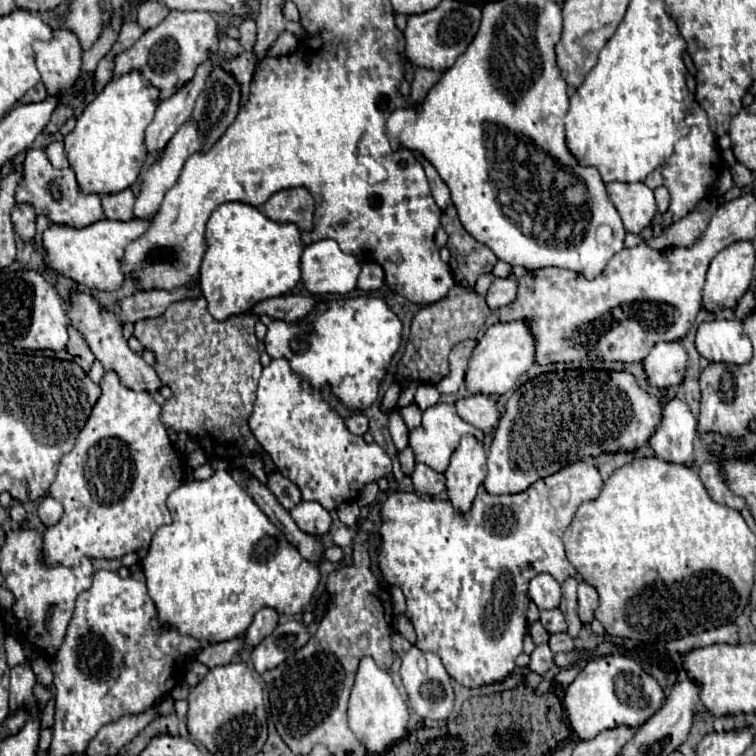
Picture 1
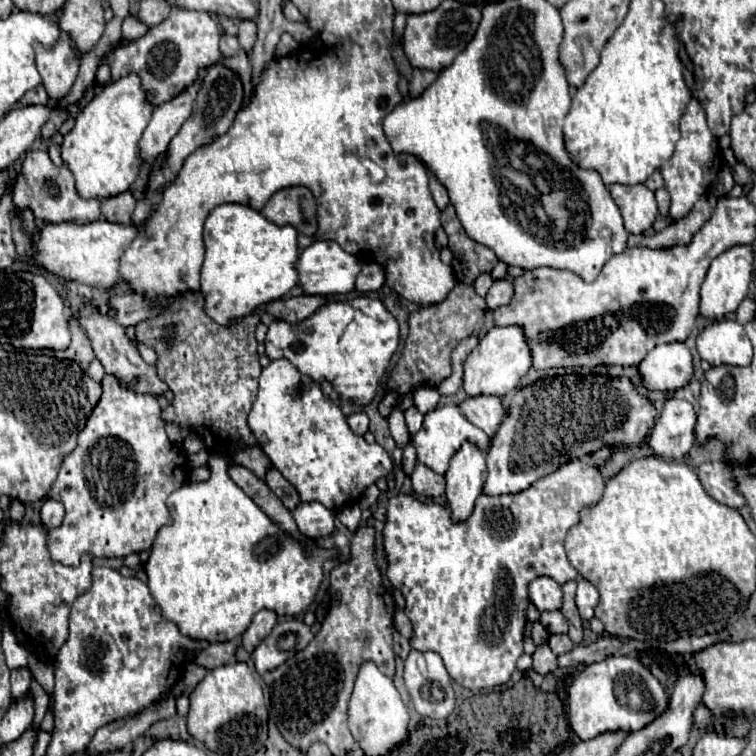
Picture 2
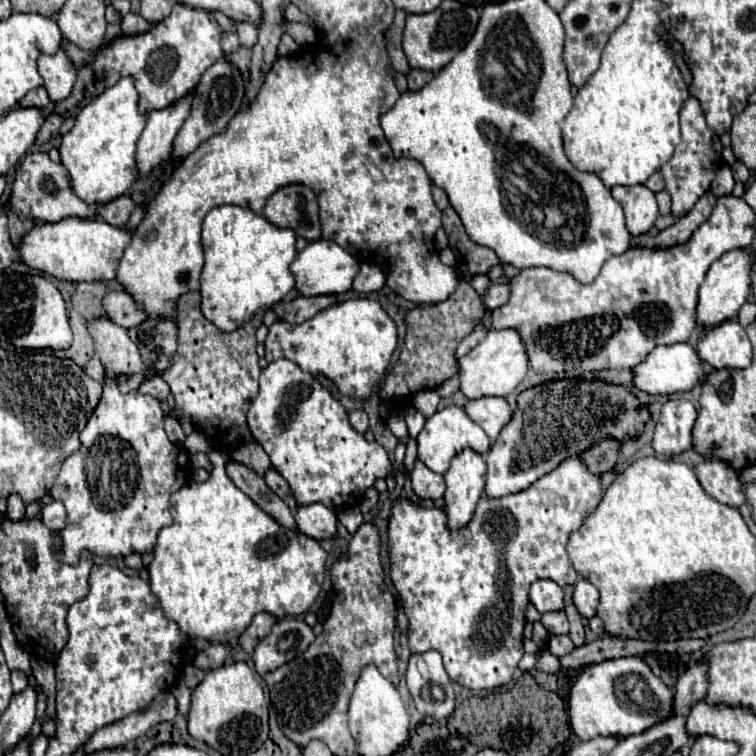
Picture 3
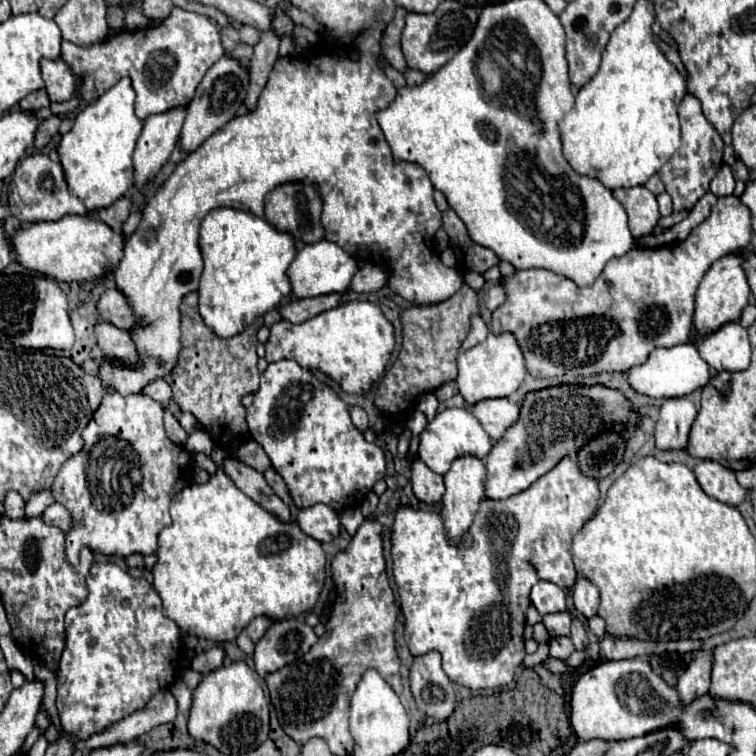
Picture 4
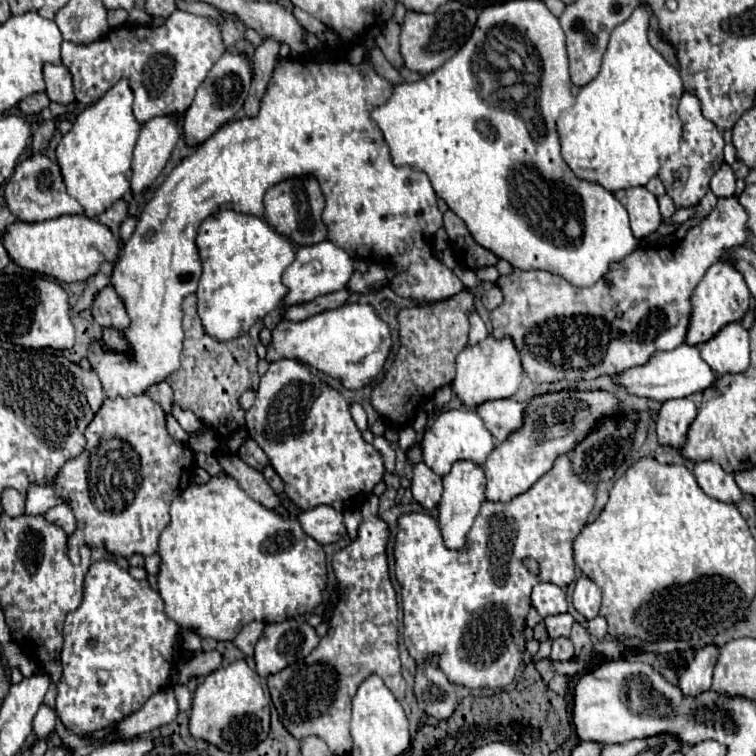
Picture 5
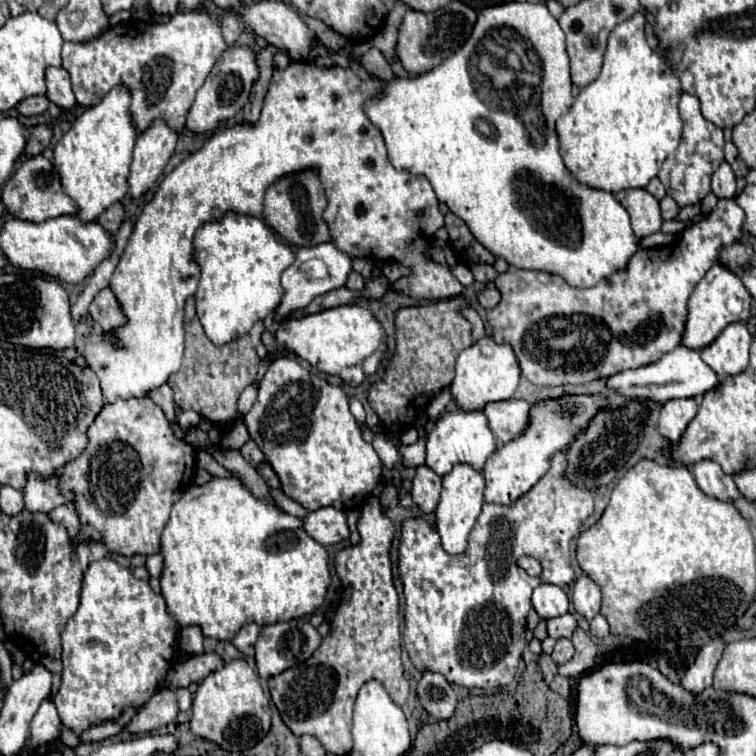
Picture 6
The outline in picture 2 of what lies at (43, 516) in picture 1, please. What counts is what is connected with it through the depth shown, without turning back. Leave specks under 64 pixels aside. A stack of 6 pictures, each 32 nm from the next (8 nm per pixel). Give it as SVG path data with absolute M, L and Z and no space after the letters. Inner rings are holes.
M46 498L40 506L40 518L42 518L42 524L50 530L50 528L56 528L62 524L62 516L64 516L64 506L58 502L58 500L52 500L52 498Z

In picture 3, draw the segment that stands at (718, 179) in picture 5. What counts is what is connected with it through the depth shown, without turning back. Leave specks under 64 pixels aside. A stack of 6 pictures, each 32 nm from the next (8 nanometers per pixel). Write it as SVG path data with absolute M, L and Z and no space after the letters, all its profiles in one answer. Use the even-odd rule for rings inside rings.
M722 166L720 172L716 174L716 180L710 186L710 192L720 198L720 196L728 196L732 192L732 188L734 188L732 170L730 170L730 166Z

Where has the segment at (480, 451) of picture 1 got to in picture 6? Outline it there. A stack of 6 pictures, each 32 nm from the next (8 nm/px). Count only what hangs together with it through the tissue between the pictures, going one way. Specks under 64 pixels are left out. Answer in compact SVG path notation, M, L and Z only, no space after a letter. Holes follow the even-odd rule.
M456 464L448 476L442 478L442 494L440 504L436 508L436 528L442 538L442 546L446 552L460 554L468 544L468 534L480 514L484 504L484 476L474 470L470 464Z

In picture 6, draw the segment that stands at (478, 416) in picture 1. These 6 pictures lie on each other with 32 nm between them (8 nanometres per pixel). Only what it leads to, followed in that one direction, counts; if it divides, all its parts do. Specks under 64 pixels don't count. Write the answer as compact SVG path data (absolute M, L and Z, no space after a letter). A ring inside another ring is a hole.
M500 400L486 404L480 412L486 416L490 430L498 438L498 442L508 442L520 436L528 426L528 408L532 404L526 400Z

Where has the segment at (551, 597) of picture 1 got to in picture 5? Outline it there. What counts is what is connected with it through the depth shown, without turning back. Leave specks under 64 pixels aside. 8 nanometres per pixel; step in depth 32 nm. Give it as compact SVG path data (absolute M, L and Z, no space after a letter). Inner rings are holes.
M538 582L532 590L532 606L538 610L538 614L552 616L552 614L564 614L568 610L566 594L562 588L550 582Z

